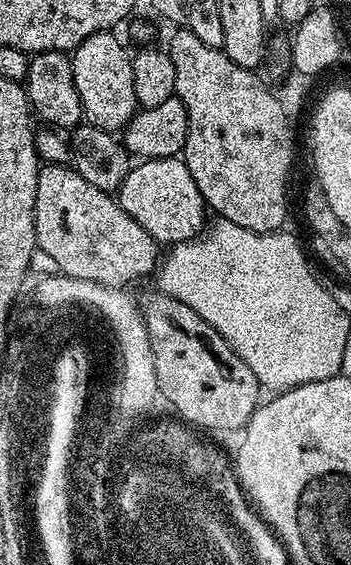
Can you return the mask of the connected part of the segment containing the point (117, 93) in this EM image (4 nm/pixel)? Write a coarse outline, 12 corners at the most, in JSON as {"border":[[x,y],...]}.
{"border":[[113,32],[72,50],[83,118],[117,134],[140,106]]}

